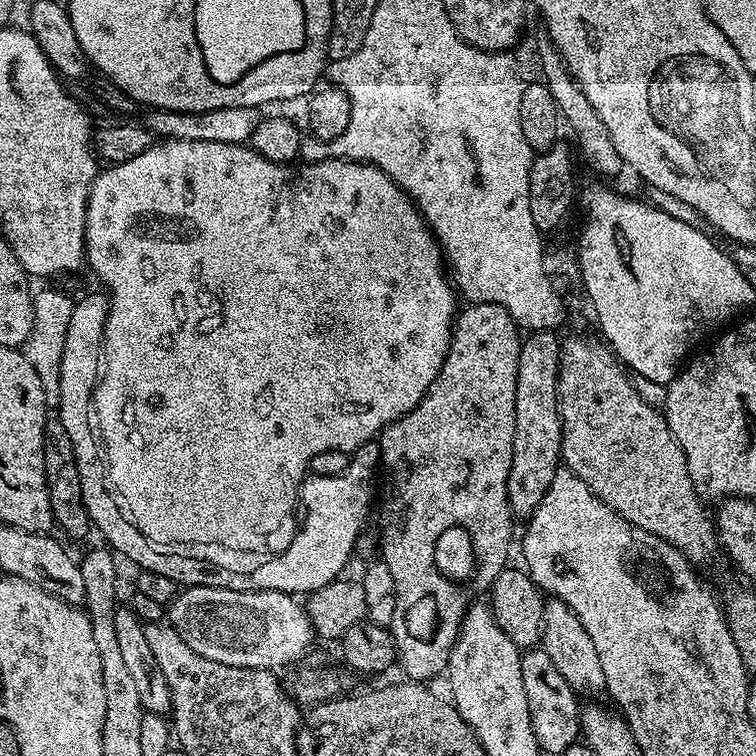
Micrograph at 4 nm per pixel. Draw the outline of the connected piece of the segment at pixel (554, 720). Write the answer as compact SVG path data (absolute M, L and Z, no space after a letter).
M537 646L525 651L521 655L520 665L532 728L536 731L536 741L540 743L545 753L562 754L571 744L577 743L582 736L580 723L582 704L576 701L578 692L555 668L550 654L544 652L543 647Z

